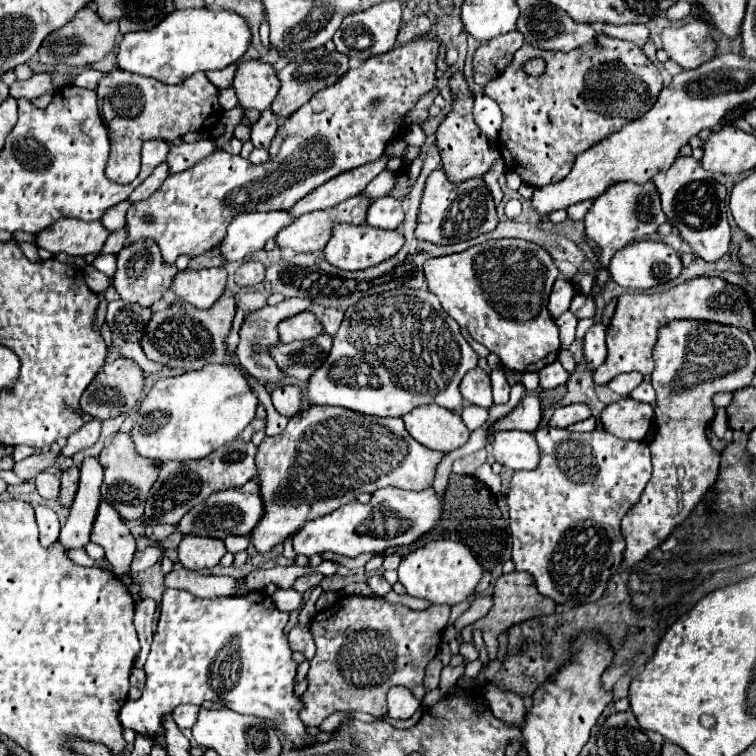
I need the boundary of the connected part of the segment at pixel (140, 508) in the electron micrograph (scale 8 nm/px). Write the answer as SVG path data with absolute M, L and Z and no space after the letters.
M116 434L108 446L98 456L104 468L104 482L102 482L102 500L108 502L124 520L136 520L144 514L144 504L148 498L148 490L158 478L160 464L150 458L142 458L136 454L132 446L132 438L128 434Z

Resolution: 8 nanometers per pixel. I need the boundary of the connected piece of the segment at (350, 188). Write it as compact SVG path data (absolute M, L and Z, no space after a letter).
M382 156L368 166L358 166L356 170L348 170L348 174L340 174L340 178L332 178L332 182L324 182L320 190L312 190L312 194L300 198L300 202L296 202L296 206L292 206L288 214L292 214L292 218L298 218L306 212L326 210L342 200L358 196L366 188L366 184L386 168L386 162L388 158Z

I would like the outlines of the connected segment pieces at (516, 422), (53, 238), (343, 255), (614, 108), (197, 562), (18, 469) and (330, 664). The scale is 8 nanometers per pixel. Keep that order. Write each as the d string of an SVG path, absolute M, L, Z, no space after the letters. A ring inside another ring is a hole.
M526 396L520 400L520 404L488 428L488 436L500 432L500 430L524 430L524 432L534 432L538 422L542 418L542 408L540 408L540 398L538 396Z
M60 218L48 230L36 234L36 246L52 254L66 252L70 256L98 254L108 238L102 222L80 222L76 218Z
M340 224L334 228L334 234L330 242L324 248L326 260L342 270L366 270L370 266L376 266L388 258L392 258L400 248L404 246L404 236L396 230L382 230L382 228L372 228L366 224L360 226L350 226L350 224Z
M596 32L592 42L564 54L564 52L544 52L530 44L524 44L512 64L504 68L500 76L496 76L492 82L482 86L482 92L498 102L504 122L498 134L498 150L506 162L506 166L522 176L522 180L532 186L546 186L552 182L562 180L570 168L574 158L600 142L602 138L610 136L612 132L618 132L624 124L640 118L644 112L648 112L662 90L662 76L658 68L646 58L640 46L628 40L620 38L608 38L602 32ZM534 56L542 56L546 60L546 72L536 78L528 76L522 70L522 64Z
M184 536L178 546L178 560L188 570L214 568L224 554L226 554L226 546L222 540L216 538Z
M36 452L36 454L32 454L32 456L28 456L28 458L20 460L20 462L16 462L14 468L12 468L12 472L18 478L22 478L22 480L30 480L36 474L44 472L46 468L50 468L52 464L56 464L56 454L52 454L52 452L48 452L48 454L46 452Z
M342 596L334 606L318 612L310 622L316 656L310 662L308 688L300 696L304 702L300 720L318 728L336 710L358 710L380 718L386 714L386 692L392 686L408 686L422 700L424 668L438 652L448 616L446 604L412 610L364 596Z

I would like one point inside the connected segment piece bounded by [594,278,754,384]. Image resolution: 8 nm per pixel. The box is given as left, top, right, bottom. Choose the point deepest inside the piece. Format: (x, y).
(633, 331)

